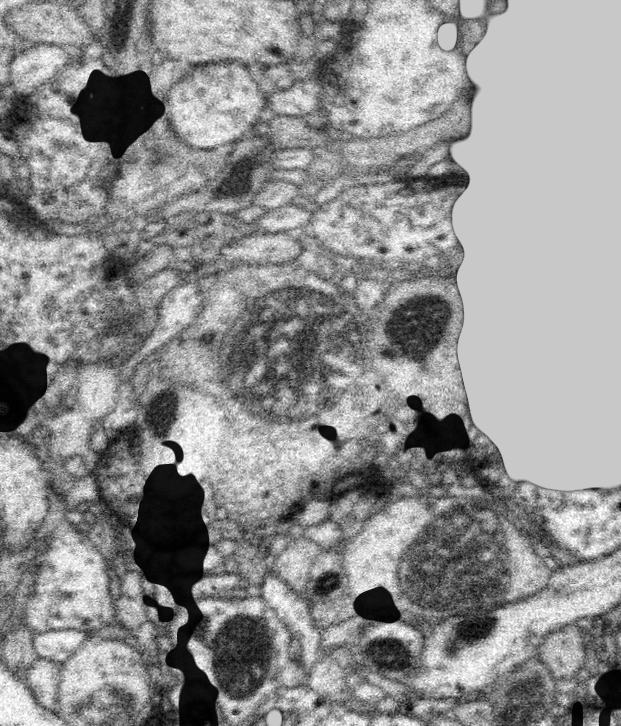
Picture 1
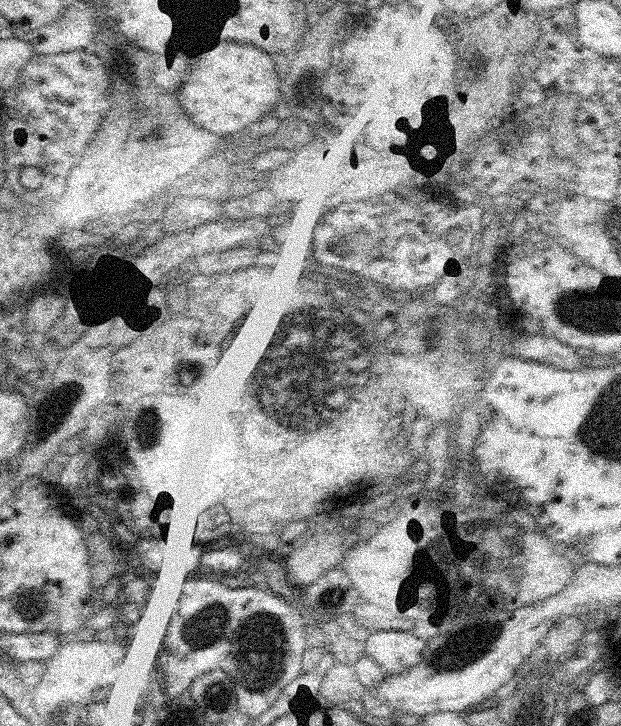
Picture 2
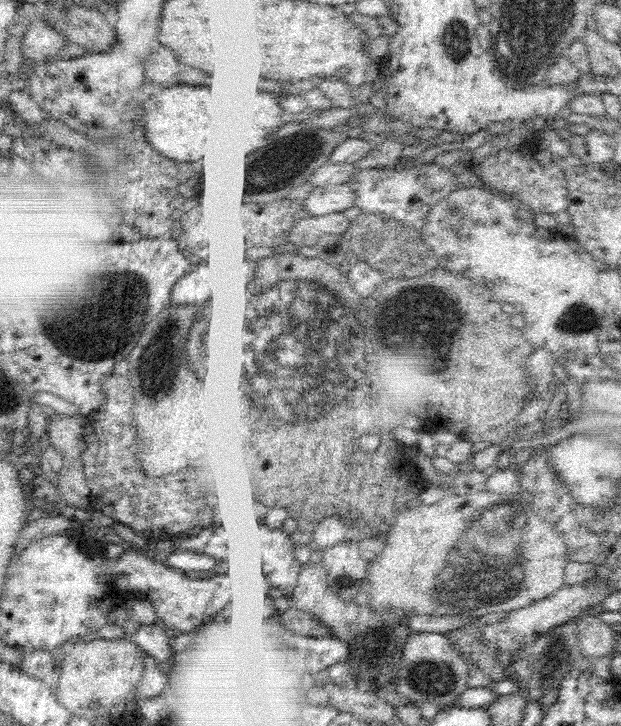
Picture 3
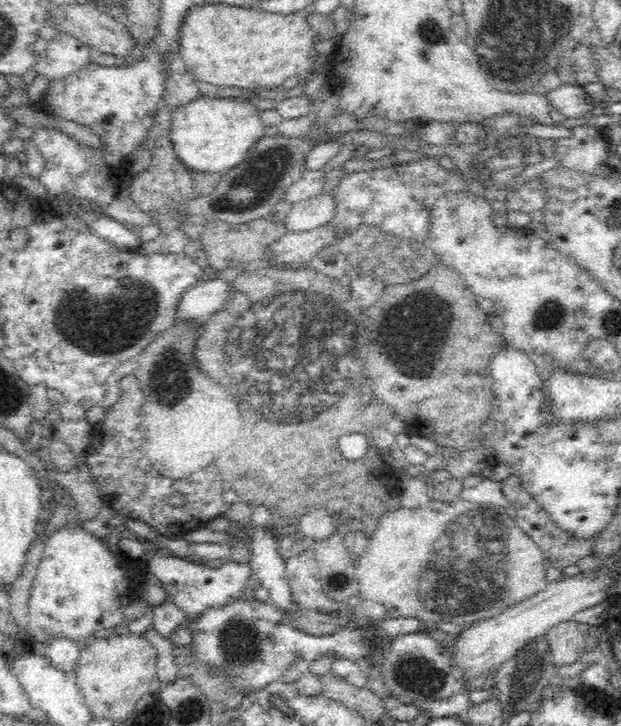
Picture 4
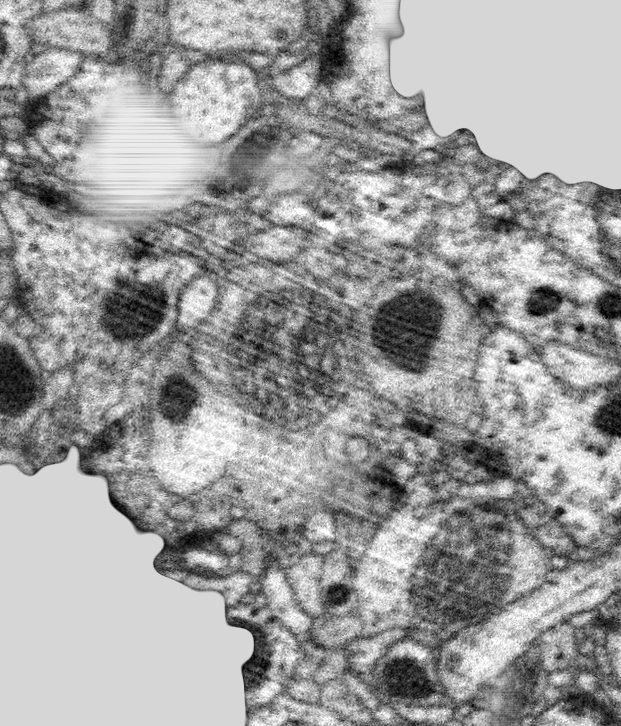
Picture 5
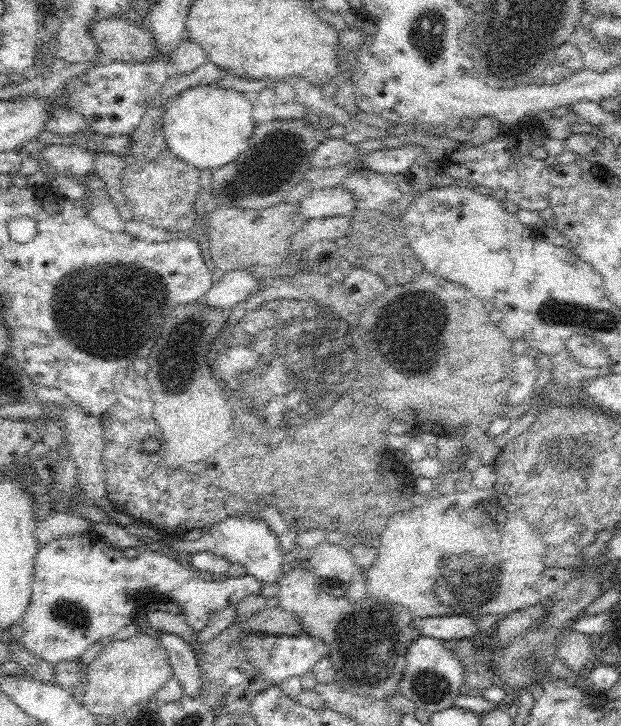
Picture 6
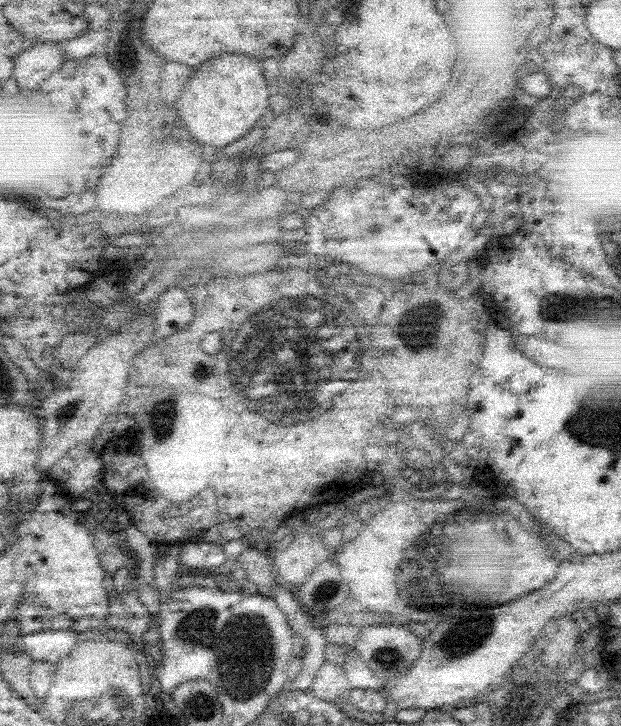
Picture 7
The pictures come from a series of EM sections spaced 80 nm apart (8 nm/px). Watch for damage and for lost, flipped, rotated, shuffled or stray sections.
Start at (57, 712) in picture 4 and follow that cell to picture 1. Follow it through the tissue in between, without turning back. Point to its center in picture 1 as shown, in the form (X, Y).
(43, 678)

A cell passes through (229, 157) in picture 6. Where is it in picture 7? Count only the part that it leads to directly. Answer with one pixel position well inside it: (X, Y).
(230, 94)

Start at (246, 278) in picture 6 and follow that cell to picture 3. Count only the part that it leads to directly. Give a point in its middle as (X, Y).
(195, 287)

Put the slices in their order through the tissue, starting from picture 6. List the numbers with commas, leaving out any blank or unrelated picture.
6, 3, 4, 5, 1, 7, 2

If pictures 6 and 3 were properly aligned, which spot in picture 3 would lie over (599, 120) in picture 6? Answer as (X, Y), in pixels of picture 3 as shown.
(607, 121)

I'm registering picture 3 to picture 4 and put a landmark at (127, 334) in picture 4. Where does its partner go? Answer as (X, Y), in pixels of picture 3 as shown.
(117, 335)

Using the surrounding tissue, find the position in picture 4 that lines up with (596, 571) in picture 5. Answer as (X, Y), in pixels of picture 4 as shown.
(597, 575)

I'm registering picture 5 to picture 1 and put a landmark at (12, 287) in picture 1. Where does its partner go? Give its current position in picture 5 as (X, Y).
(45, 267)

